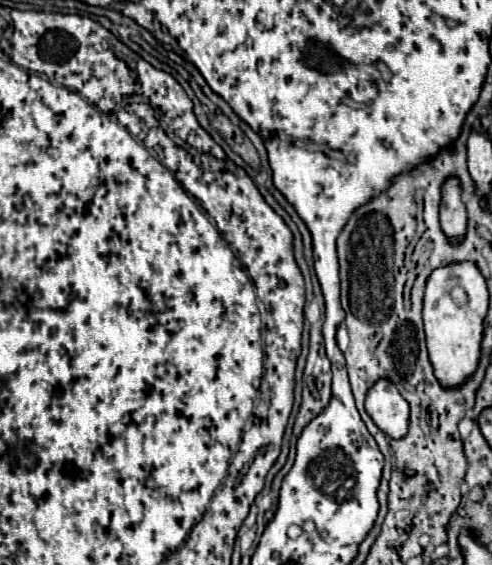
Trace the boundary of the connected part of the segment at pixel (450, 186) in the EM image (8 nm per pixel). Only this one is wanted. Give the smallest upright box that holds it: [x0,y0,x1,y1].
[441,176,467,242]

